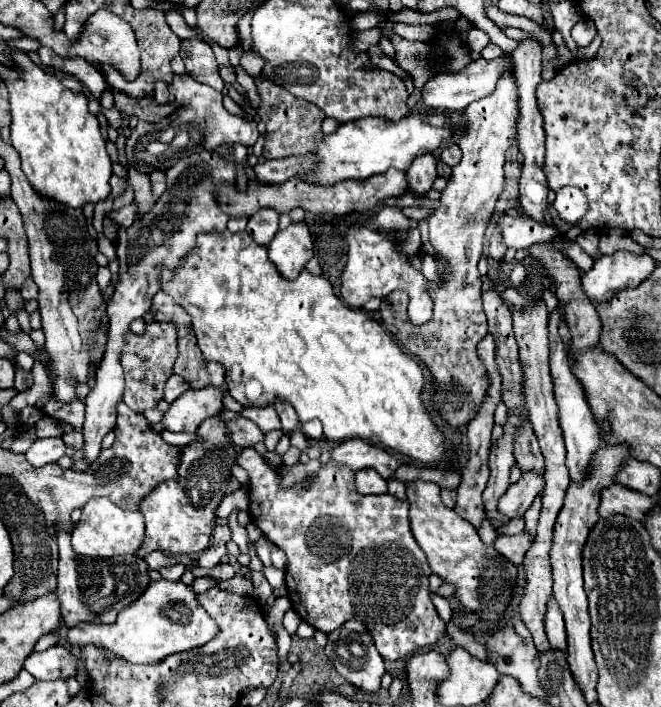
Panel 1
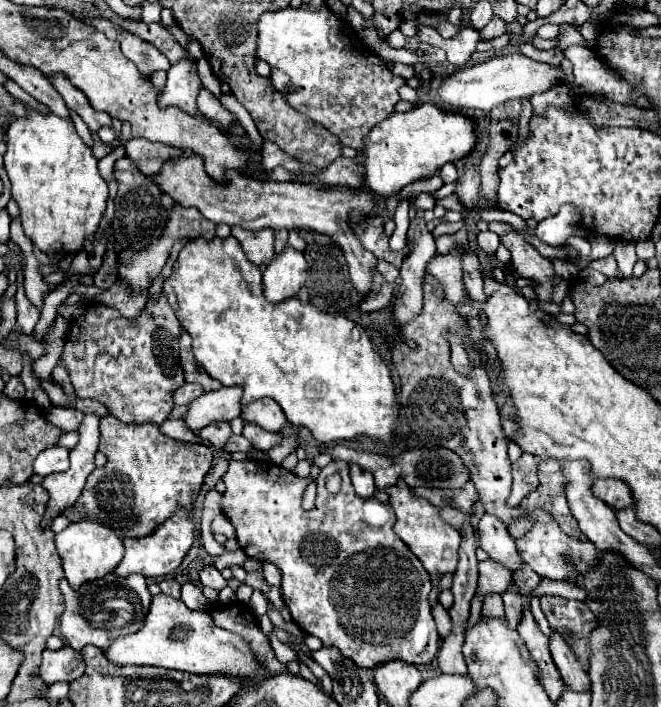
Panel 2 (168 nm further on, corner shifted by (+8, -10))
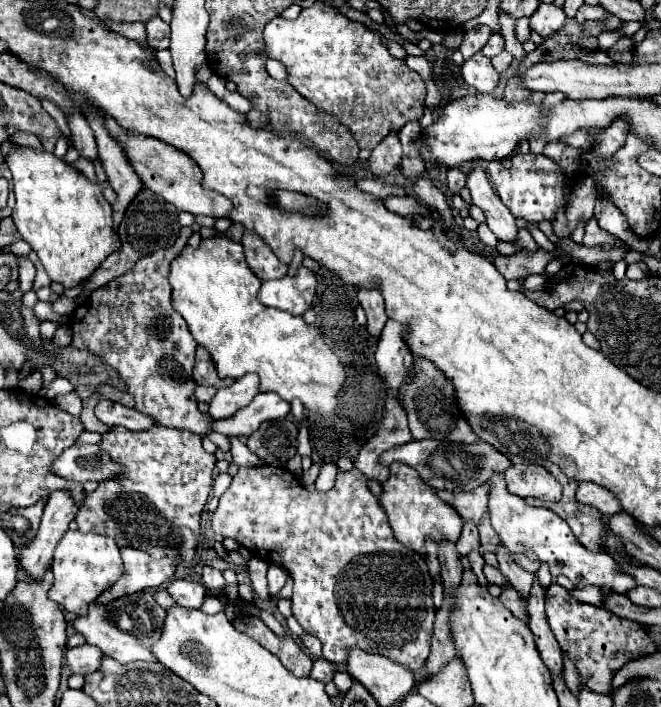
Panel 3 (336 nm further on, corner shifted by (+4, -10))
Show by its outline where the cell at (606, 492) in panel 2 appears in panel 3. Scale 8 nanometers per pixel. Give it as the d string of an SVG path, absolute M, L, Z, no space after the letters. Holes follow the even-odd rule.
M582 481L578 485L578 489L576 489L576 501L582 503L582 505L590 505L590 507L598 509L606 517L622 511L620 503L616 503L616 497L608 489L600 487L596 483L588 483L588 481Z

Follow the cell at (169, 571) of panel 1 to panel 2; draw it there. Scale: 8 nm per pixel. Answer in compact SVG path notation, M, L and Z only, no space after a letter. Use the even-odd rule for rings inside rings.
M162 579L158 585L160 585L160 589L162 589L164 595L170 595L174 599L180 597L180 583L176 579Z

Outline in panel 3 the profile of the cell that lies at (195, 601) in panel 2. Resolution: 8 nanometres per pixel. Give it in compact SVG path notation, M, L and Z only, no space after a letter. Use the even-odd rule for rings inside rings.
M208 595L208 597L206 597L206 601L204 601L204 605L202 605L202 611L204 611L204 613L210 613L210 615L220 613L222 609L224 609L222 601L220 601L218 597L214 597L214 595Z

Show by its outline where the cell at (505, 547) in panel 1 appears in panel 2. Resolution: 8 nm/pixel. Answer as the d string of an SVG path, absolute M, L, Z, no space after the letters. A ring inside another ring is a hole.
M486 559L478 565L480 579L478 579L478 595L484 599L490 593L504 593L512 583L512 571L498 561Z

